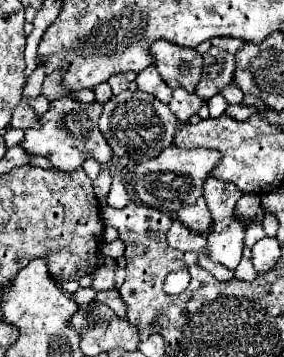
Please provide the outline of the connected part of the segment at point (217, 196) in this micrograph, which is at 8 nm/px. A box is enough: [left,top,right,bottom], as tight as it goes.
[204,177,246,269]

